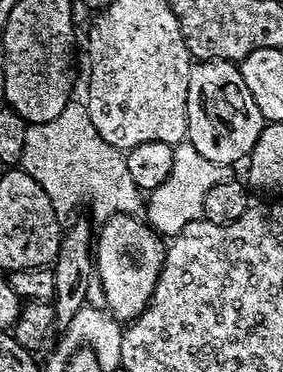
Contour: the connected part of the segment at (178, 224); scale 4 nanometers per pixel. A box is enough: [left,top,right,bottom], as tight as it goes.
[146,141,226,237]

